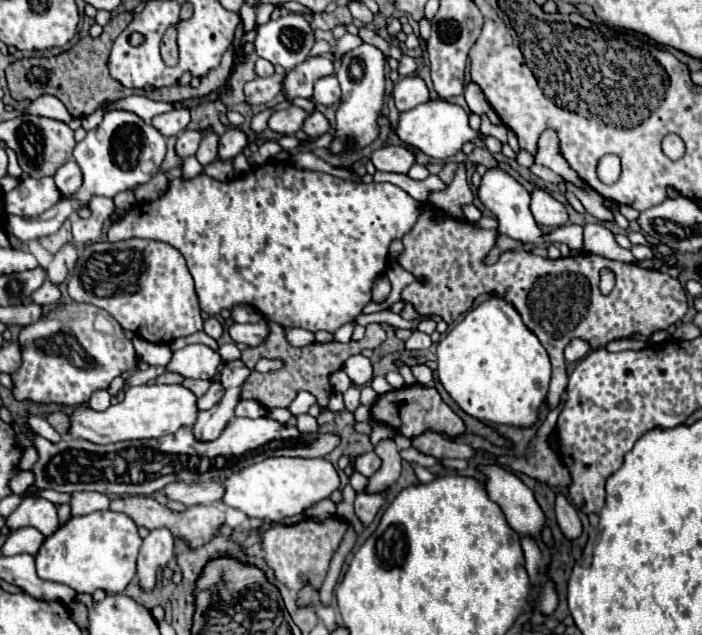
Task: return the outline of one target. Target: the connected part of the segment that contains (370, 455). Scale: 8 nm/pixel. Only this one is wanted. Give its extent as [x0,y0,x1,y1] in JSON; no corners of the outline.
[354,452,382,478]

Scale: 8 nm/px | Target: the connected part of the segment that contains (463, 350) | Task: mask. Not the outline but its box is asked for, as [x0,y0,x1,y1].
[438,296,550,426]

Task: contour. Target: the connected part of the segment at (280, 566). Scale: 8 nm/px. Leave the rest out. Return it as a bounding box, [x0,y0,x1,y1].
[260,516,346,590]

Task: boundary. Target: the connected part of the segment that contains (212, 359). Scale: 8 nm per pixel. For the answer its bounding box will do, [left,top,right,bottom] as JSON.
[166,344,222,380]

